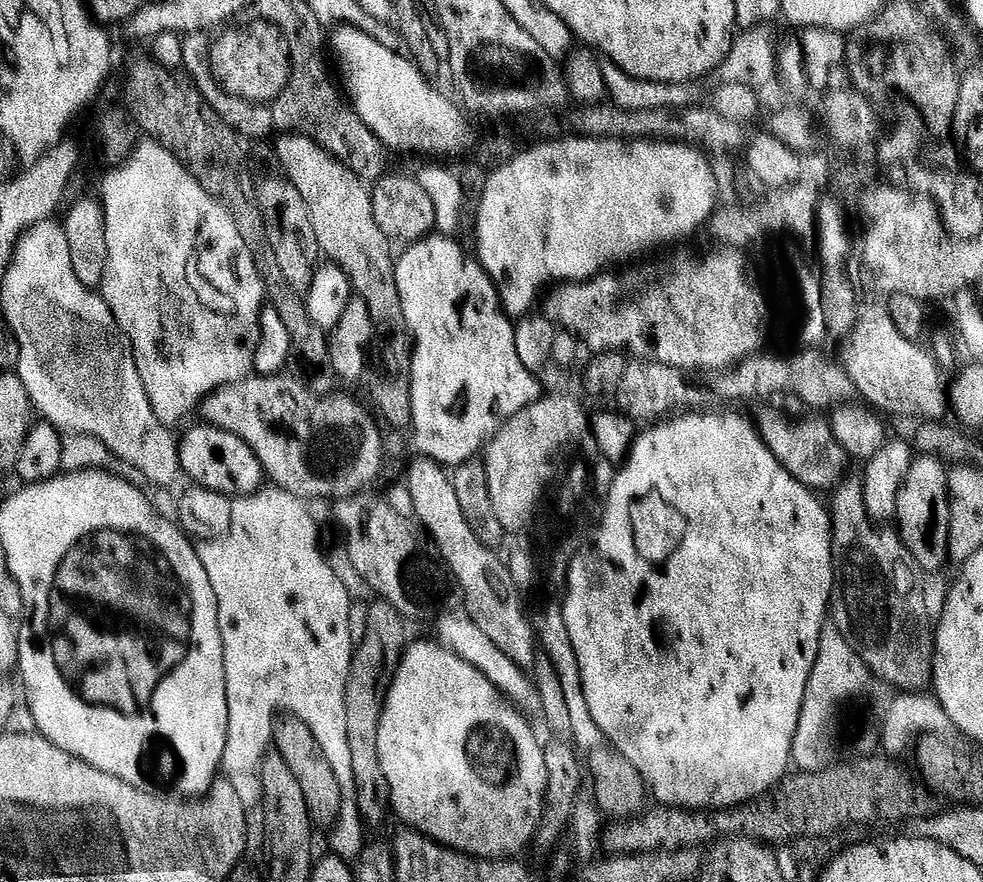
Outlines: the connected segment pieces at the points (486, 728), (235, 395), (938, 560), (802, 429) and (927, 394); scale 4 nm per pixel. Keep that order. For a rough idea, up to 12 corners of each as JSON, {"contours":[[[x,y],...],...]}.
{"contours":[[[409,643],[378,726],[409,829],[482,860],[540,828],[545,745]],[[288,374],[211,392],[202,420],[242,438],[305,502],[381,479],[377,417]],[[917,455],[894,524],[917,569],[950,560],[945,461]],[[781,411],[756,418],[760,439],[799,484],[830,492],[850,458],[831,423]],[[861,307],[842,366],[892,418],[943,421],[933,353]]]}

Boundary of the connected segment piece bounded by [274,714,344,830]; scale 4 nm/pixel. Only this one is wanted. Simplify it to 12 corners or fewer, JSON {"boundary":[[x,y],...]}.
{"boundary":[[285,715],[274,748],[302,785],[317,829],[331,829],[344,795],[314,730]]}

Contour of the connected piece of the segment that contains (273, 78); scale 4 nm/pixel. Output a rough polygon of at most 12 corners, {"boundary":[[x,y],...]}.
{"boundary":[[238,24],[209,47],[216,83],[252,104],[276,100],[292,61],[281,31]]}

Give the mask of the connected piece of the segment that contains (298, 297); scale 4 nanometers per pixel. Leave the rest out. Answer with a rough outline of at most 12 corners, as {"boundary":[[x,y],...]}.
{"boundary":[[128,68],[126,111],[234,218],[295,359],[329,337],[271,249],[245,141],[187,75]]}

